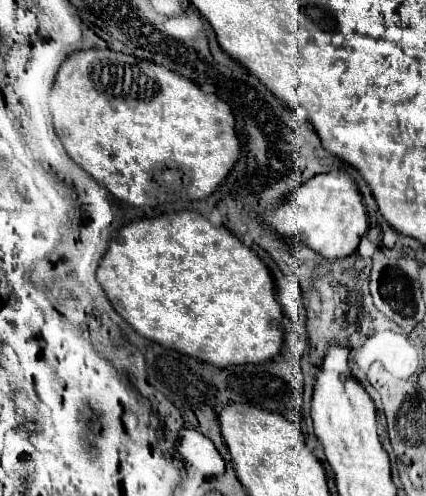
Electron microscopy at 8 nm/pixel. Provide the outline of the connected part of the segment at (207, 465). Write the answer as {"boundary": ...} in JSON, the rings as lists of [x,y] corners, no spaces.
{"boundary":[[[182,428],[176,450],[182,454],[182,458],[186,462],[190,462],[194,468],[198,468],[204,476],[224,474],[224,460],[218,454],[212,440],[206,438],[204,434],[190,430],[190,428]]]}

